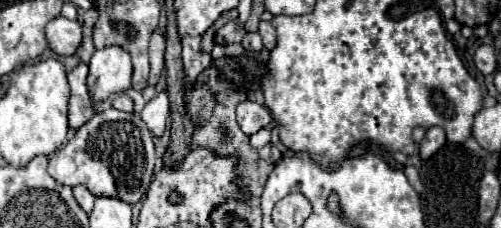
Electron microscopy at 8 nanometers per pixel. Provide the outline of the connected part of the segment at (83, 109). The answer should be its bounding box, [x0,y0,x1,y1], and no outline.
[67,64,95,130]

